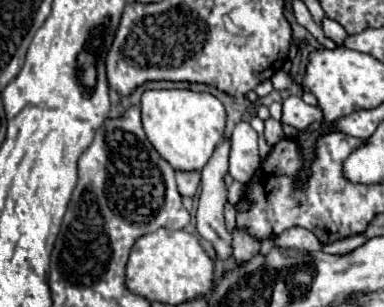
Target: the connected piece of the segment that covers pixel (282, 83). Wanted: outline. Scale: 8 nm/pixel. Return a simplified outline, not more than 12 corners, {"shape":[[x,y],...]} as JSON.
{"shape":[[283,69],[273,75],[275,89],[287,89],[293,83],[293,75]]}

